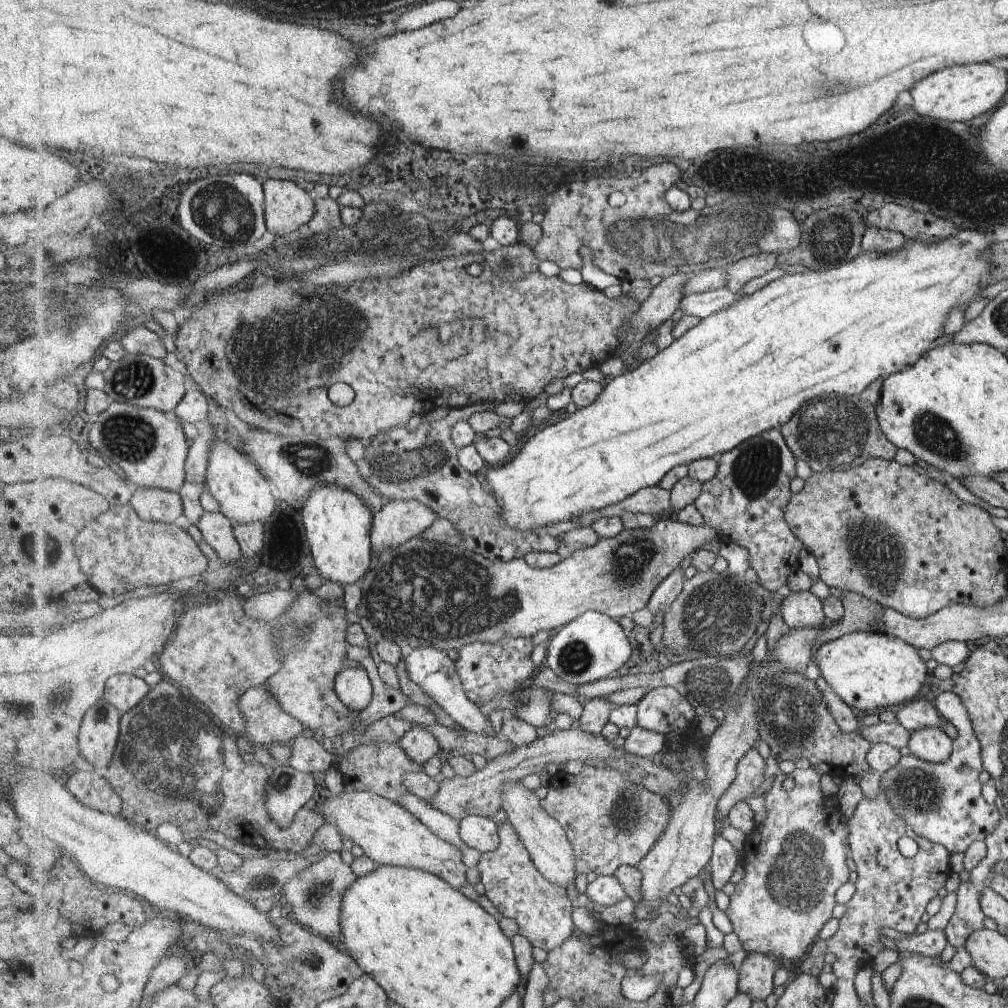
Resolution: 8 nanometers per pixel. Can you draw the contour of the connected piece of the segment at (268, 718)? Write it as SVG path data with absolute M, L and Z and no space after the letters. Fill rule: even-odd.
M264 686L250 688L239 697L238 703L243 716L246 718L245 736L255 745L260 744L271 748L276 744L291 744L294 738L303 732L302 722L284 711L279 701Z

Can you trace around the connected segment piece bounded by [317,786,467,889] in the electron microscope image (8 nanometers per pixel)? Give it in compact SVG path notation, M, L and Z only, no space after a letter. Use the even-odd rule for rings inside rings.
M346 786L340 794L326 798L317 810L325 821L339 828L341 838L351 840L353 845L363 849L364 854L377 862L377 865L427 870L445 879L455 889L467 884L463 850L439 838L435 832L431 832L431 828L427 828L399 803Z

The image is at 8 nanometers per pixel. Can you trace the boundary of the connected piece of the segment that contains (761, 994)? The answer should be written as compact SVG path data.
M753 951L748 953L740 966L739 990L752 996L753 1000L765 1000L773 994L779 960L772 955Z

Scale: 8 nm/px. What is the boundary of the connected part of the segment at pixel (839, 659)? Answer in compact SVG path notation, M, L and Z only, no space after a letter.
M855 631L823 643L816 650L814 661L820 669L822 684L829 684L849 706L863 712L871 712L877 708L901 705L901 702L907 702L917 696L928 670L925 670L925 664L921 662L915 649L903 642L903 639L887 636L879 631Z

